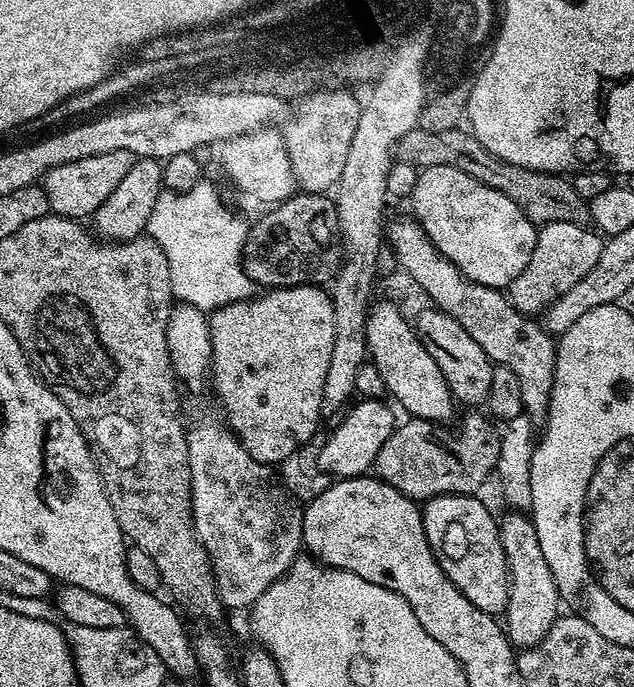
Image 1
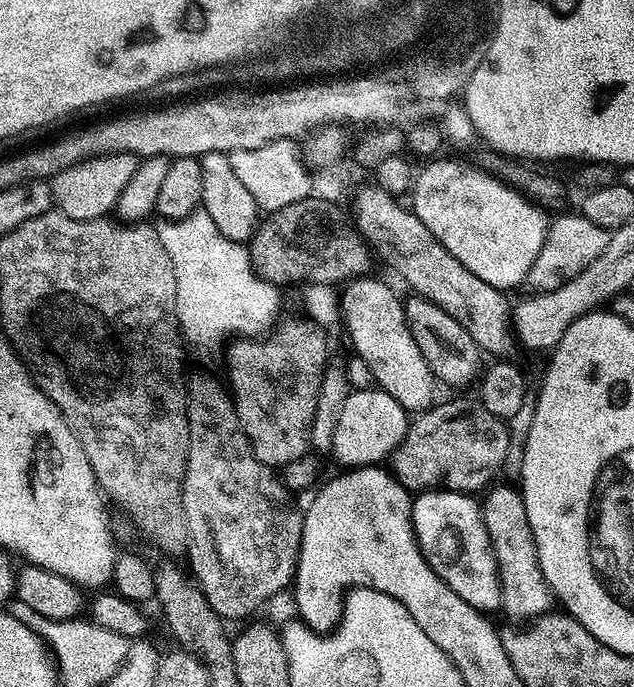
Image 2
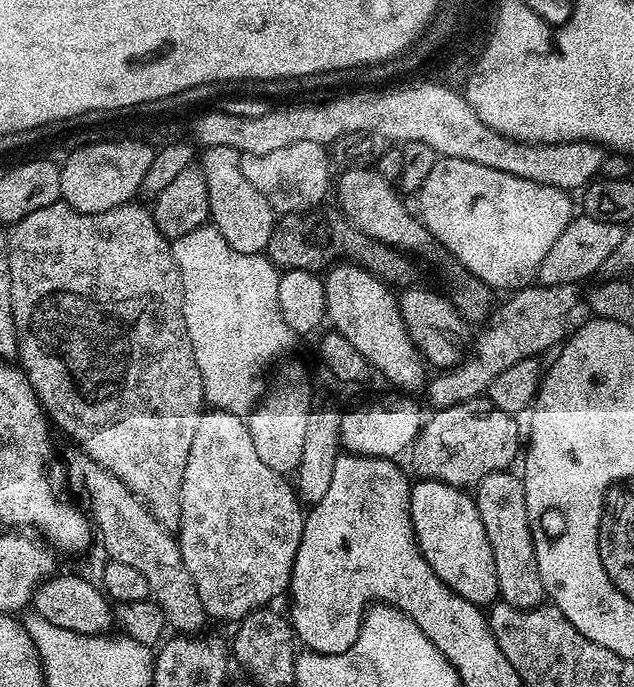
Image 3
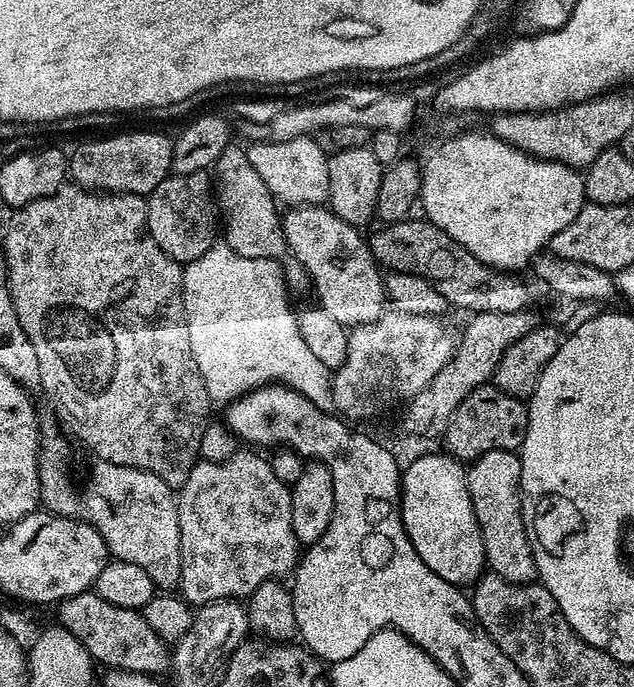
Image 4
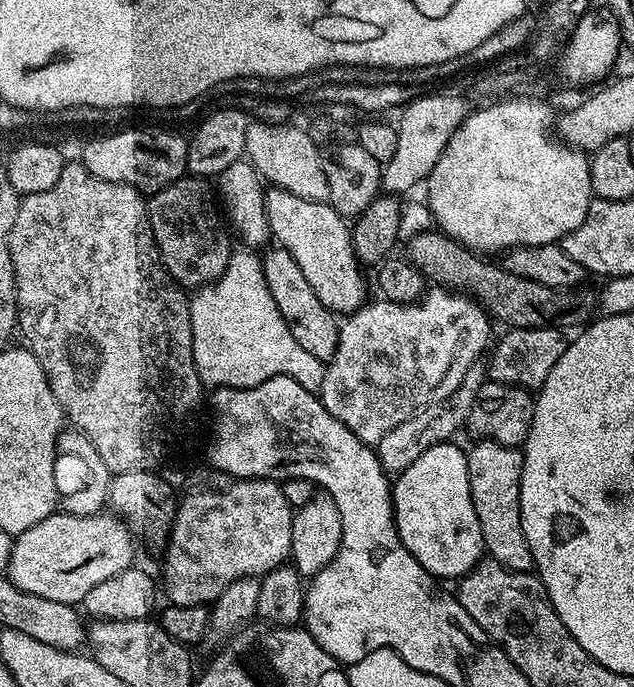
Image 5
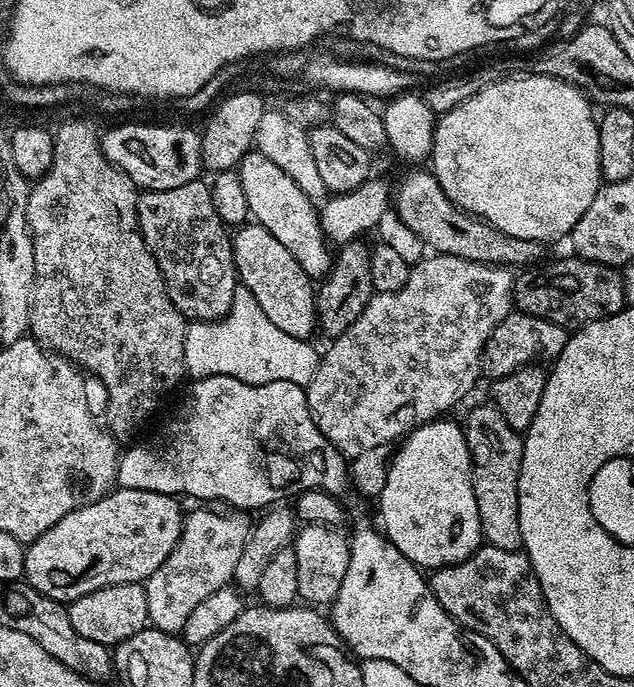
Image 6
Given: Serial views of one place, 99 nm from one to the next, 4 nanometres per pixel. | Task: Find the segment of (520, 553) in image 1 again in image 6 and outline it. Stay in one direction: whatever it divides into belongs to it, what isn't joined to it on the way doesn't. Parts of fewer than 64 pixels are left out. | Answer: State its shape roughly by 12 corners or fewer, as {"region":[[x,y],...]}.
{"region":[[491,402],[462,427],[480,535],[524,547],[518,478],[524,436]]}

